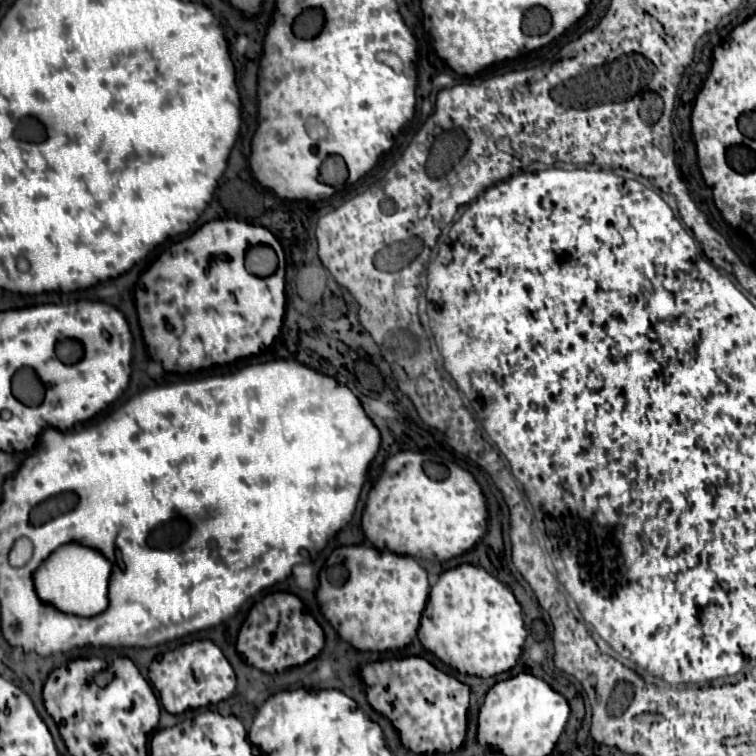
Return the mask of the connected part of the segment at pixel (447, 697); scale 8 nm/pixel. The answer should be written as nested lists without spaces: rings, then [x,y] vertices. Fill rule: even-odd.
[[[422,657],[376,661],[362,667],[360,677],[366,687],[366,697],[370,705],[392,721],[392,725],[400,733],[400,741],[404,747],[408,747],[414,753],[450,753],[462,747],[466,729],[468,729],[466,717],[468,717],[468,707],[470,707],[470,687],[466,683],[442,673],[440,669],[436,669]]]

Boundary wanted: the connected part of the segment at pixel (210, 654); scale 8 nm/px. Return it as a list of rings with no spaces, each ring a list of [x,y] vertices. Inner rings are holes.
[[[210,639],[192,641],[192,643],[176,647],[174,651],[164,653],[150,665],[148,679],[160,693],[160,701],[164,709],[172,715],[178,715],[190,707],[196,709],[196,707],[220,703],[228,699],[236,689],[236,675],[234,675],[232,665],[228,663],[220,647],[212,643]]]

